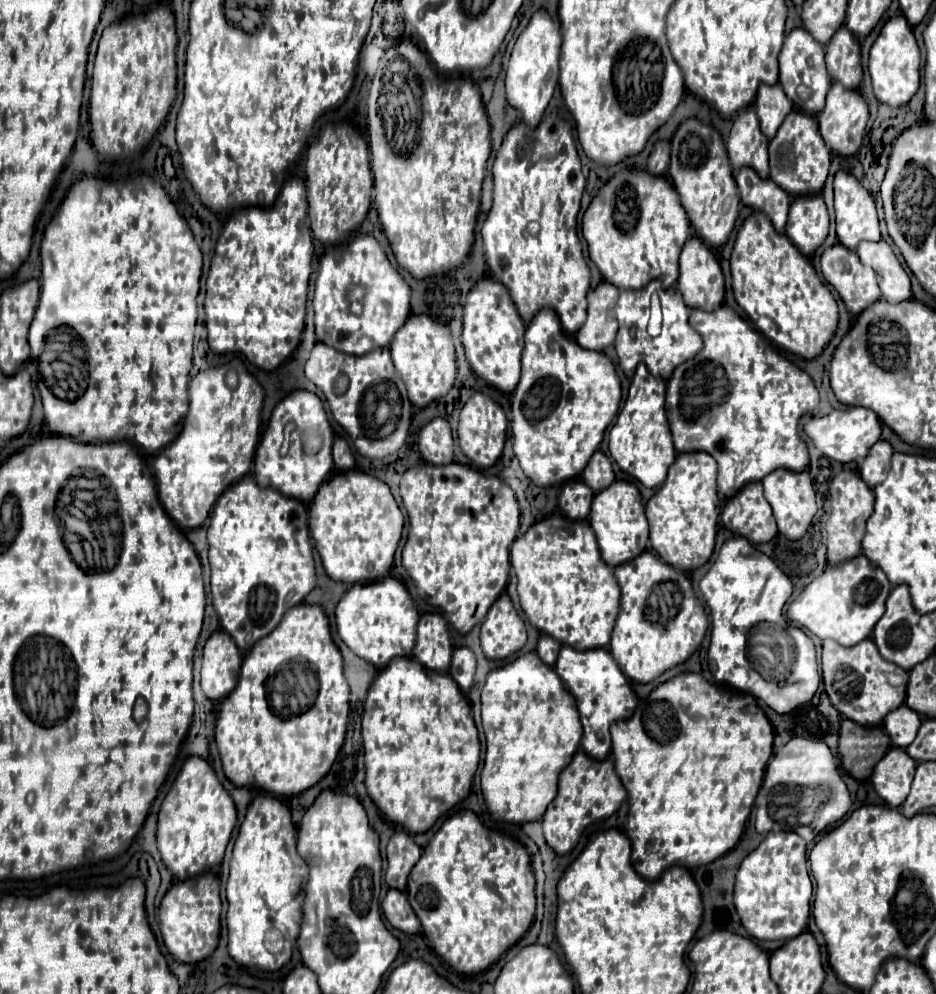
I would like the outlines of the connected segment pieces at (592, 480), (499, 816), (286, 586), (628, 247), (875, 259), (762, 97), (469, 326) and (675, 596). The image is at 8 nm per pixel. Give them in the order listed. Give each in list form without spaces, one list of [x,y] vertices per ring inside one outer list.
[[[596,452],[590,458],[590,462],[588,462],[588,466],[586,466],[584,474],[582,474],[582,480],[584,480],[584,484],[588,484],[592,488],[594,494],[608,488],[616,480],[610,460],[602,452]]]
[[[536,652],[524,654],[504,668],[496,668],[488,674],[482,688],[482,726],[486,734],[486,762],[482,770],[482,796],[490,816],[496,822],[526,824],[540,820],[548,804],[556,796],[556,784],[560,772],[570,764],[578,752],[582,728],[576,712],[576,702],[564,688],[554,668],[546,666]]]
[[[250,474],[238,484],[232,484],[216,500],[208,528],[208,544],[214,608],[218,612],[222,630],[230,634],[242,652],[248,652],[260,638],[268,636],[280,624],[284,612],[302,604],[306,594],[316,586],[306,506],[276,492],[274,488],[260,488]]]
[[[622,170],[600,188],[598,196],[592,200],[582,220],[582,234],[588,242],[592,262],[598,266],[606,282],[620,290],[638,290],[650,280],[660,280],[662,288],[670,288],[678,280],[678,256],[686,238],[690,238],[690,224],[676,190],[666,178],[656,178],[638,170]]]
[[[880,240],[880,242],[860,242],[856,248],[856,254],[860,256],[860,262],[874,268],[878,286],[882,290],[882,298],[890,304],[898,304],[912,298],[910,292],[910,278],[906,270],[900,266],[896,254],[892,248]]]
[[[762,84],[756,96],[756,116],[760,120],[760,130],[764,132],[766,138],[776,136],[788,112],[792,112],[792,102],[788,100],[788,96],[784,96],[780,84],[776,86]]]
[[[494,278],[480,280],[466,296],[464,306],[464,330],[462,344],[466,350],[466,360],[476,376],[486,384],[512,392],[520,382],[520,356],[524,350],[524,322],[516,312],[516,306],[508,290]]]
[[[642,552],[638,558],[616,566],[614,574],[622,598],[610,654],[626,678],[648,684],[696,652],[706,636],[708,616],[694,596],[688,576],[664,564],[654,552]]]

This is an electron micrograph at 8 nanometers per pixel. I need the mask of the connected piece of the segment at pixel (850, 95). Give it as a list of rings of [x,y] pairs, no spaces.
[[[834,82],[826,96],[826,106],[818,114],[820,134],[828,144],[828,148],[840,156],[854,156],[862,146],[866,122],[868,122],[868,104],[864,102],[864,98],[856,90],[846,90],[840,82]]]

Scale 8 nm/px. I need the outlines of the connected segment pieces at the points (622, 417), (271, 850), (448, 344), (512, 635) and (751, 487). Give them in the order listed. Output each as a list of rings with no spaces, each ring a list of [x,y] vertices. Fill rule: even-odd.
[[[640,364],[630,382],[630,392],[624,402],[624,408],[620,410],[616,424],[608,434],[610,454],[620,466],[620,470],[642,482],[646,488],[660,488],[660,484],[664,484],[668,476],[668,468],[676,460],[676,450],[672,444],[672,434],[664,412],[664,396],[666,396],[664,380],[654,378],[646,370],[646,366]]]
[[[258,794],[248,806],[246,818],[240,826],[232,862],[230,876],[226,884],[226,924],[228,924],[228,954],[236,964],[244,968],[258,968],[262,972],[276,972],[292,960],[292,950],[296,946],[300,924],[302,924],[302,904],[294,904],[302,886],[308,882],[308,866],[296,850],[296,826],[292,824],[290,810],[270,794]]]
[[[426,314],[410,316],[406,320],[404,328],[396,332],[390,344],[390,354],[396,374],[404,380],[408,398],[416,408],[426,408],[430,402],[446,396],[456,382],[456,360],[450,330]]]
[[[506,594],[492,604],[480,628],[480,640],[488,660],[504,660],[524,648],[526,626]]]
[[[748,484],[726,502],[722,510],[722,526],[744,536],[752,544],[770,542],[778,534],[772,508],[766,502],[760,484]]]

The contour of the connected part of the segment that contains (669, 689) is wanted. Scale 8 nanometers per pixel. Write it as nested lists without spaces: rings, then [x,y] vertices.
[[[684,672],[674,676],[672,680],[660,684],[652,696],[648,696],[642,704],[638,704],[638,710],[634,712],[634,716],[630,720],[620,720],[614,722],[610,728],[612,734],[612,756],[614,756],[614,766],[616,772],[624,784],[624,788],[628,790],[628,804],[630,804],[630,814],[628,814],[628,826],[626,826],[626,836],[632,842],[632,866],[636,868],[636,872],[646,878],[646,880],[658,880],[670,866],[684,866],[684,868],[698,868],[704,864],[714,862],[716,858],[724,856],[726,852],[730,852],[736,842],[740,840],[746,820],[752,812],[756,794],[760,790],[762,778],[764,778],[764,770],[766,770],[766,762],[772,754],[772,742],[774,742],[774,730],[770,726],[770,722],[766,720],[764,712],[758,708],[756,700],[750,694],[740,694],[736,690],[730,688],[722,688],[722,686],[712,686],[708,680],[704,680],[700,674],[692,674],[692,672]]]

